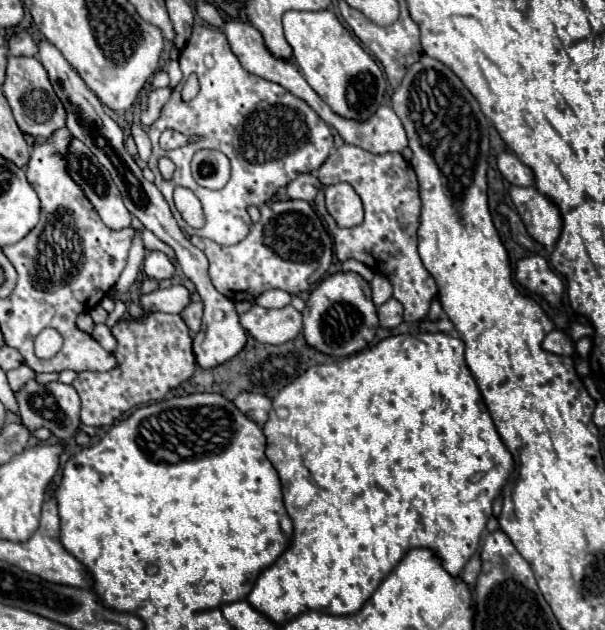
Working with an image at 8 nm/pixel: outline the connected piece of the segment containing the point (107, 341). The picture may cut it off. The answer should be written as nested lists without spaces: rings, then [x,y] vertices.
[[[96,325],[94,331],[92,331],[92,337],[106,349],[106,351],[114,351],[116,347],[116,339],[112,337],[110,329],[106,325]]]

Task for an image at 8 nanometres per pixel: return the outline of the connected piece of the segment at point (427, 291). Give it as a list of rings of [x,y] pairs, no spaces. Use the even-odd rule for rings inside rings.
[[[344,143],[342,147],[334,149],[332,155],[322,163],[322,167],[318,169],[318,179],[322,189],[314,199],[314,209],[320,221],[326,225],[326,229],[332,233],[334,253],[338,261],[346,261],[348,257],[352,257],[364,263],[374,273],[388,277],[394,289],[394,299],[400,301],[404,307],[404,321],[414,323],[424,319],[430,311],[430,303],[434,301],[438,289],[436,289],[434,277],[426,271],[416,251],[420,197],[418,197],[416,175],[410,163],[400,153],[374,155],[370,151]],[[340,181],[350,183],[364,203],[366,219],[360,227],[352,227],[352,229],[336,227],[334,219],[328,215],[324,207],[324,187]]]

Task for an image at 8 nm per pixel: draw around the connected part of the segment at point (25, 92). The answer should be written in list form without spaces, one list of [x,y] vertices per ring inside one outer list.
[[[8,57],[8,71],[2,91],[12,107],[14,119],[22,129],[22,133],[46,139],[52,137],[52,133],[58,131],[60,127],[66,127],[64,105],[60,103],[60,99],[56,99],[48,73],[44,71],[44,65],[36,57]]]

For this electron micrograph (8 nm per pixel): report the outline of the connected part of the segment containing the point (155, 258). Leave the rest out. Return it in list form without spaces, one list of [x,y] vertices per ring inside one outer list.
[[[150,251],[144,259],[144,273],[158,281],[170,279],[174,275],[174,263],[160,251]]]

